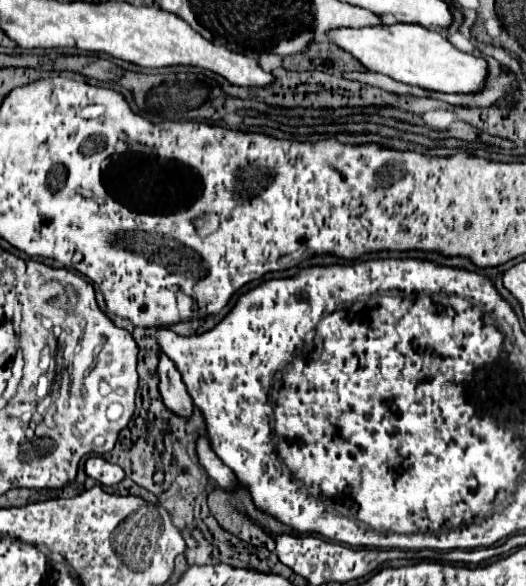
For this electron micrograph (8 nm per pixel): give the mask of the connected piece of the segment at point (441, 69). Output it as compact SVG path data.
M380 24L364 28L332 28L328 40L352 54L366 70L386 74L394 80L438 92L476 92L486 76L482 56L466 54L454 48L442 34L418 24Z

